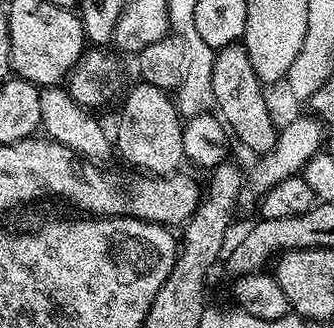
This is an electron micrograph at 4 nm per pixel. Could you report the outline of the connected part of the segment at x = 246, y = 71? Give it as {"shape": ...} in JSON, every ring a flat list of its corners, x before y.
{"shape":[[242,44,223,46,215,51,213,96,215,97,214,109,225,123,226,129,233,135,234,141,236,138,245,149,252,150,255,156,268,154,275,147,279,130,275,128,265,106,265,86,260,82,253,68,253,60,249,60,246,46]]}

